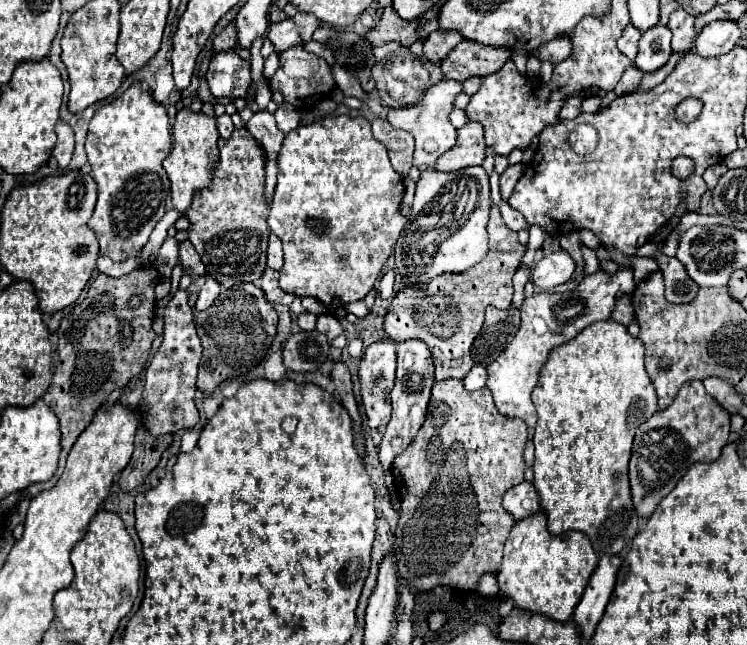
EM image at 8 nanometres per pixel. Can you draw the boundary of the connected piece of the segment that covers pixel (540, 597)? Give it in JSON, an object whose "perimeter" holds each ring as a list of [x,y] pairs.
{"perimeter":[[[534,513],[518,521],[504,545],[502,567],[498,571],[500,593],[514,599],[514,605],[532,613],[544,613],[556,621],[570,621],[574,609],[584,593],[584,587],[598,563],[588,535],[580,531],[562,533],[562,537],[548,531],[546,515]]]}

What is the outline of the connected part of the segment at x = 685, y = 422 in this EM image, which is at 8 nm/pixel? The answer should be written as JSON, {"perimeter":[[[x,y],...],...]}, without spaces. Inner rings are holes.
{"perimeter":[[[702,381],[686,383],[680,389],[680,393],[676,395],[672,405],[658,411],[656,415],[652,415],[652,419],[648,419],[646,423],[642,423],[636,429],[632,457],[630,457],[630,465],[628,465],[628,479],[630,479],[632,503],[634,503],[636,515],[648,517],[658,507],[658,503],[676,487],[676,483],[684,477],[684,473],[688,471],[690,465],[700,463],[700,461],[704,461],[704,463],[716,461],[716,457],[720,457],[720,451],[728,441],[728,435],[730,435],[730,413],[712,395],[706,393]]]}

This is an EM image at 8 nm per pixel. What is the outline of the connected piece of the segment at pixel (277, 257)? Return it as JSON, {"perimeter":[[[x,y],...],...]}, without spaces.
{"perimeter":[[[272,233],[272,235],[270,235],[270,241],[268,241],[268,267],[274,269],[274,271],[280,271],[282,263],[284,263],[282,243],[280,243],[280,239]]]}

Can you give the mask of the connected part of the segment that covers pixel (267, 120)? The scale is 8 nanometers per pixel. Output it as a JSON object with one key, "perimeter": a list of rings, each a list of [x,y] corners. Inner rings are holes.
{"perimeter":[[[254,111],[250,121],[246,123],[250,135],[262,145],[266,153],[266,199],[272,199],[278,175],[278,153],[284,141],[284,133],[278,129],[274,115],[268,111]]]}

